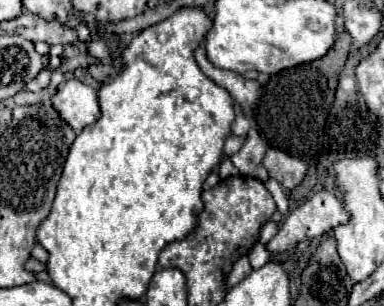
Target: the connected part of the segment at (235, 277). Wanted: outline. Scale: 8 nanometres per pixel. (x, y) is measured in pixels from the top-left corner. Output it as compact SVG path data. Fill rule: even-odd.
M247 257L237 259L235 265L233 265L233 269L231 269L231 273L229 273L229 277L227 277L227 285L229 285L229 287L235 287L235 285L237 285L241 279L245 279L249 273L251 273L249 259L247 259Z

